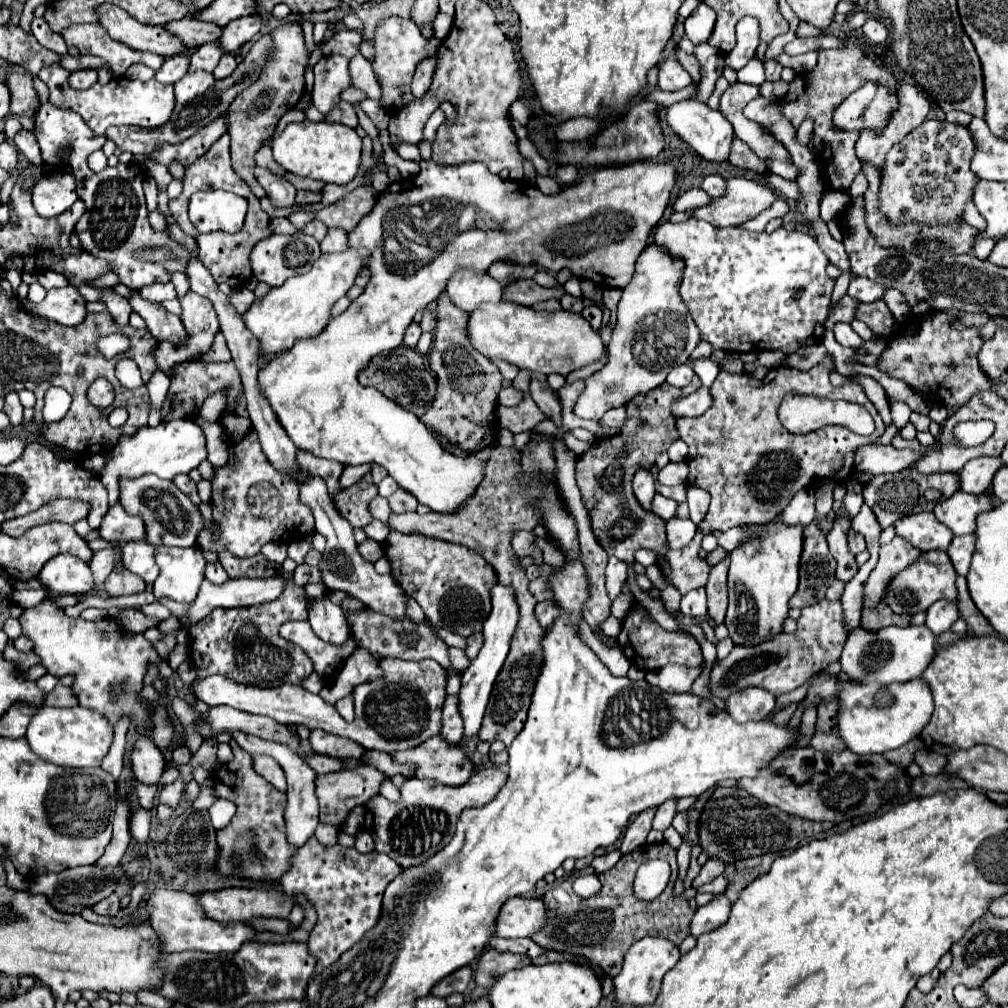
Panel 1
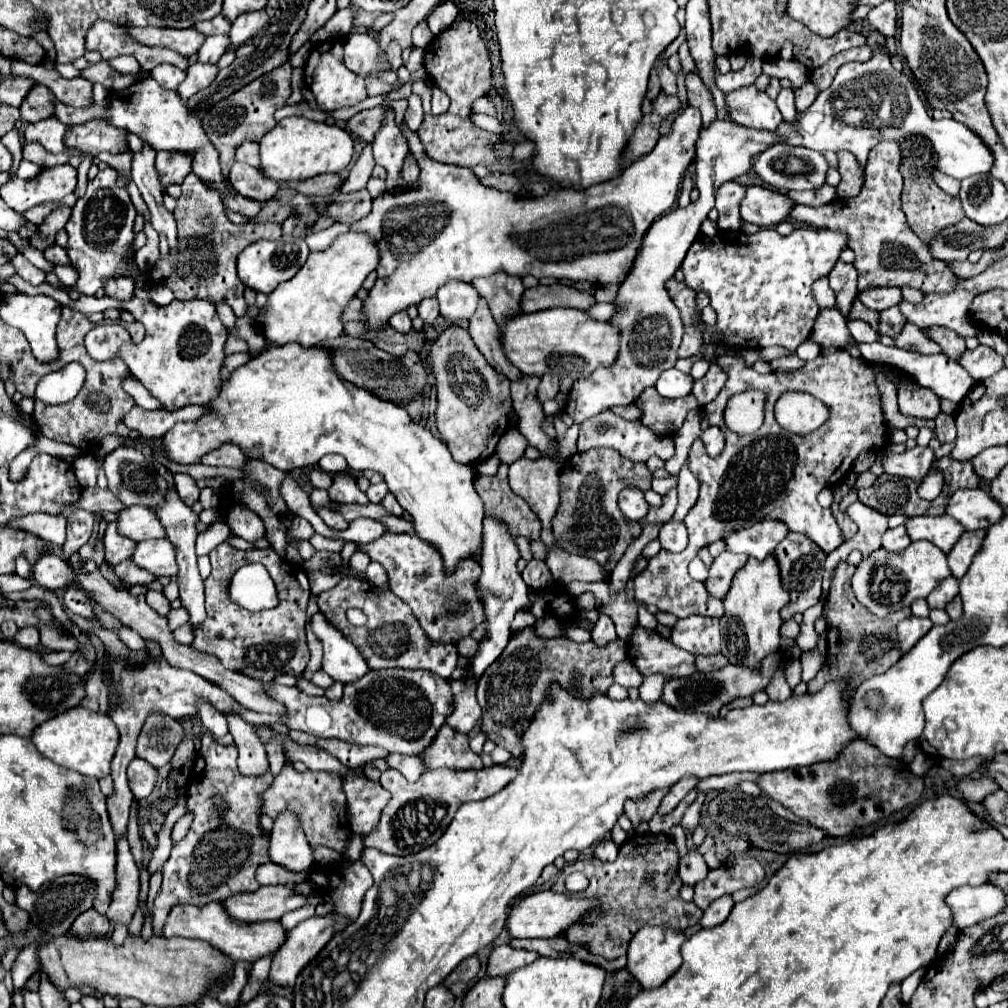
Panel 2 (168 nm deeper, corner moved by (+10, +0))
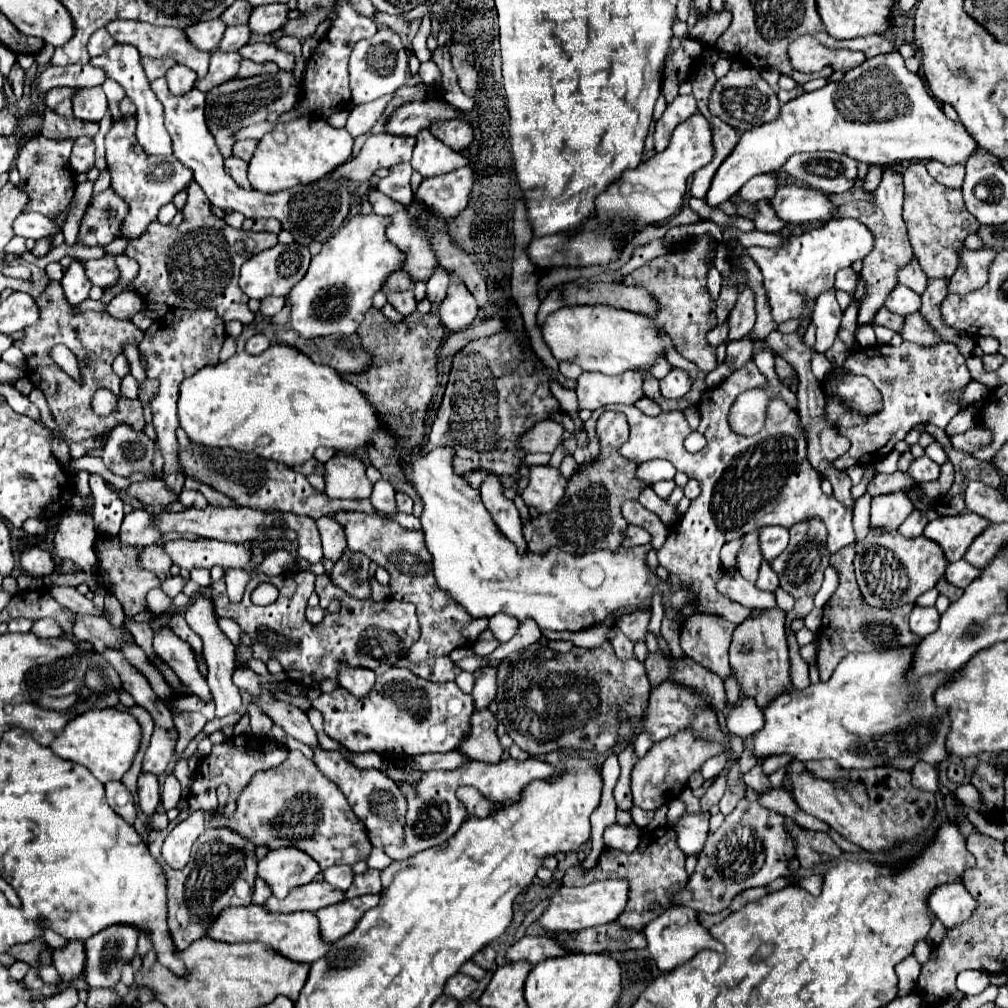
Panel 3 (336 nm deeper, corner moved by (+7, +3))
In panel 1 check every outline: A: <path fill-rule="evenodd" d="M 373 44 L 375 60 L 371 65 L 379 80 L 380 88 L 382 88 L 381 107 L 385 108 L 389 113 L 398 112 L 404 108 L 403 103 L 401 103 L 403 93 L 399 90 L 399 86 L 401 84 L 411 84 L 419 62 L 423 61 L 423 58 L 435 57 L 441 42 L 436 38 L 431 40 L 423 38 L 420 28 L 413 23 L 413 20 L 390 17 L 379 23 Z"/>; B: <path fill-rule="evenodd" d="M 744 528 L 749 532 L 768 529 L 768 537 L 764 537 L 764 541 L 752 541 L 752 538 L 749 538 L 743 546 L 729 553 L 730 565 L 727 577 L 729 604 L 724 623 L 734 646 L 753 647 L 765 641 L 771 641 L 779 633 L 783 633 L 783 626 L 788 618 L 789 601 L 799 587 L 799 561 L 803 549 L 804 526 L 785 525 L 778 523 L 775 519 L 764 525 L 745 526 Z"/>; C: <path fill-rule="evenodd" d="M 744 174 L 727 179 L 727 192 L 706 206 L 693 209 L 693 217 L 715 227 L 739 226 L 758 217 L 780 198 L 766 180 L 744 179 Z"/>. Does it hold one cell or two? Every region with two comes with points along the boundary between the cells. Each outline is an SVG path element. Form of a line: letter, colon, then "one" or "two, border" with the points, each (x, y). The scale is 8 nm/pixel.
A: one
B: one
C: one

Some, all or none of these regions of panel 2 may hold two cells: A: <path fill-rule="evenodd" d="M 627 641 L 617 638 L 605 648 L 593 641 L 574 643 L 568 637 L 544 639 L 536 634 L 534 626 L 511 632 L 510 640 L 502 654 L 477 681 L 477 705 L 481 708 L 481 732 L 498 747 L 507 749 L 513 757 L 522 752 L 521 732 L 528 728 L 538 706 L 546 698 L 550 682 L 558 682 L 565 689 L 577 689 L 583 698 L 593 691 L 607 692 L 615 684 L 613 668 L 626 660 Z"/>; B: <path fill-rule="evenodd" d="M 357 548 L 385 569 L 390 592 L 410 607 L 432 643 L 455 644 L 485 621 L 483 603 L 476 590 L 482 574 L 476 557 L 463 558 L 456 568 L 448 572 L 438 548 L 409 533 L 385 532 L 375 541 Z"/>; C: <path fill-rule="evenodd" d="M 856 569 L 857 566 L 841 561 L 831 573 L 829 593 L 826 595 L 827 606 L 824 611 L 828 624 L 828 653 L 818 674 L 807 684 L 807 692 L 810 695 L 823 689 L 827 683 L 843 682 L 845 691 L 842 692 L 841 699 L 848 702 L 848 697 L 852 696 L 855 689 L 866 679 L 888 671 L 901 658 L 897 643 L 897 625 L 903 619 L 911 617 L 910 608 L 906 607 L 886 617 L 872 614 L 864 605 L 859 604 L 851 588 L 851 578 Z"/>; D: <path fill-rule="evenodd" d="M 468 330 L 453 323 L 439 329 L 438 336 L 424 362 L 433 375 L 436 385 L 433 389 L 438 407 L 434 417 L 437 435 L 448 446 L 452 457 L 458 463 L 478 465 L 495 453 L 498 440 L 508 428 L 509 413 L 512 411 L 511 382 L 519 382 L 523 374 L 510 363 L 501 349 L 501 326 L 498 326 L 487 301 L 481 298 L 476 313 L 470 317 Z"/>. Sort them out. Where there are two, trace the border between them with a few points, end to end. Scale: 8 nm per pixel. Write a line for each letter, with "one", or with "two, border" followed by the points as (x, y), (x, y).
A: one
B: one
C: one
D: two, border (468, 330), (473, 343), (485, 360), (511, 381)

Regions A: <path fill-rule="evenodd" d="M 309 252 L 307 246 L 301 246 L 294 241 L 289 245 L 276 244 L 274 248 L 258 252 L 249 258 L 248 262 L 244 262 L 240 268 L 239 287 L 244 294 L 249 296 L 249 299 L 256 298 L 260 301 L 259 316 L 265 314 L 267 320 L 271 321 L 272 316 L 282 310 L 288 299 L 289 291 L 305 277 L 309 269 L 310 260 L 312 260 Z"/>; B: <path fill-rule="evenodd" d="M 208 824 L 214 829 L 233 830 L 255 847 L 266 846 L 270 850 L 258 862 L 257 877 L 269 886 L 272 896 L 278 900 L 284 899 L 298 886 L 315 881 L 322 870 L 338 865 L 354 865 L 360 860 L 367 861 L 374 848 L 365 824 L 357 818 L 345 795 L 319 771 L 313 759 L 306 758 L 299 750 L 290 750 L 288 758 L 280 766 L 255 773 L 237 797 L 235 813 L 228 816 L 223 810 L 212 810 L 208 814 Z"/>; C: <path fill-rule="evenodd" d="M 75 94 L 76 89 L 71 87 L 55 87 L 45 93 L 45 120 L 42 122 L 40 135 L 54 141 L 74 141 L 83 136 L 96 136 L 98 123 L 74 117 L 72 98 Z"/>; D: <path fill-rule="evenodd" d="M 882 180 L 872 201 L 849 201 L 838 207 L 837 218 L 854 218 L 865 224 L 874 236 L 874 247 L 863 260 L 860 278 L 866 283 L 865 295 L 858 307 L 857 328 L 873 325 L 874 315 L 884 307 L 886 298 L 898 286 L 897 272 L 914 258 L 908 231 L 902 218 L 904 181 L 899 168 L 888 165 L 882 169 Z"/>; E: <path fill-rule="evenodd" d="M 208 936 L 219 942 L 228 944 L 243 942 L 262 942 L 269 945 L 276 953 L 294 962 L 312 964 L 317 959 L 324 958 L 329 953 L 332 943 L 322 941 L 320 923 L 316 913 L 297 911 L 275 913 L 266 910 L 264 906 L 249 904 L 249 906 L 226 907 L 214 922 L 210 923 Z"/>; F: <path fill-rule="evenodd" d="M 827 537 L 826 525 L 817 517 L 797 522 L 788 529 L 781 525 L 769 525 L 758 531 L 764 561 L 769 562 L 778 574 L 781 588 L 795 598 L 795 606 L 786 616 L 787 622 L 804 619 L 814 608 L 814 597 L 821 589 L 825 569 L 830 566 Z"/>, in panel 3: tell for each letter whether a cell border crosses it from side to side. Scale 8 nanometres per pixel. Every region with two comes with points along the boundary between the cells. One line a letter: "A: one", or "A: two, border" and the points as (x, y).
A: two, border (259, 300), (269, 295), (283, 297), (286, 300)
B: two, border (270, 851), (282, 846), (296, 847), (312, 857), (322, 869)
C: two, border (46, 107), (66, 117), (74, 117)
D: one
E: one
F: two, border (788, 528), (789, 538), (787, 545), (770, 563)

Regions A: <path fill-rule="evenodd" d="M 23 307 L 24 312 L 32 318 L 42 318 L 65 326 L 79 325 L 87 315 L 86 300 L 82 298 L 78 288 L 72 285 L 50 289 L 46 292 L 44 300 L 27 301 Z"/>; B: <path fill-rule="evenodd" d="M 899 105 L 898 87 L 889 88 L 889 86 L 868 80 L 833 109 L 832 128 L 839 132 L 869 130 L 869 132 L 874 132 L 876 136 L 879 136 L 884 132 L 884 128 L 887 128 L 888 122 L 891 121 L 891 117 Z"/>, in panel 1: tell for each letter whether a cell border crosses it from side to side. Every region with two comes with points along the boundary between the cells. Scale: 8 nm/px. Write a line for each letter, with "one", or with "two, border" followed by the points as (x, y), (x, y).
A: one
B: one

